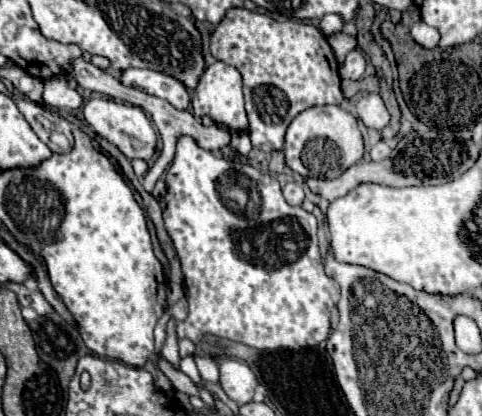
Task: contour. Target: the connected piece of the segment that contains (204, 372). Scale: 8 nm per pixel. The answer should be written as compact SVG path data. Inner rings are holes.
M195 354L195 364L197 364L197 370L205 382L219 382L219 368L213 358Z

